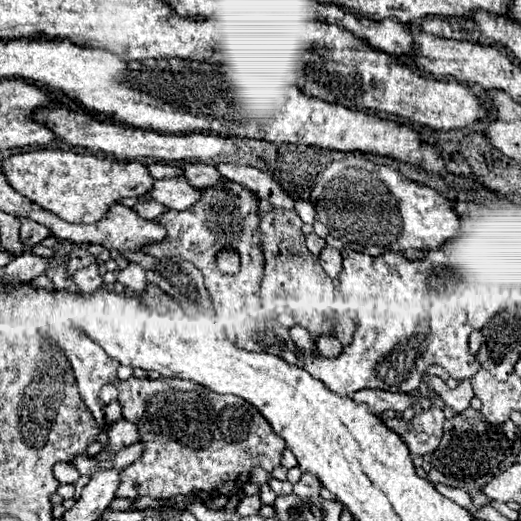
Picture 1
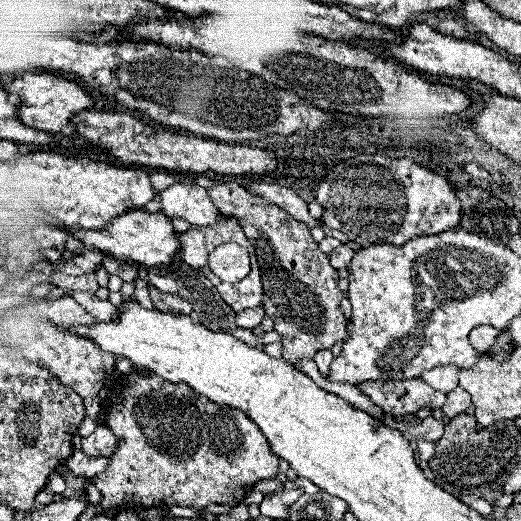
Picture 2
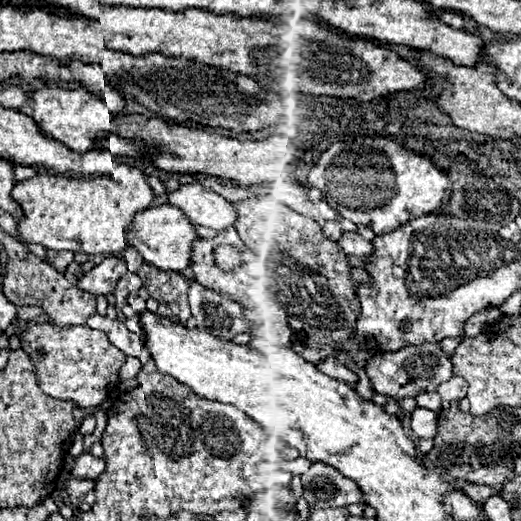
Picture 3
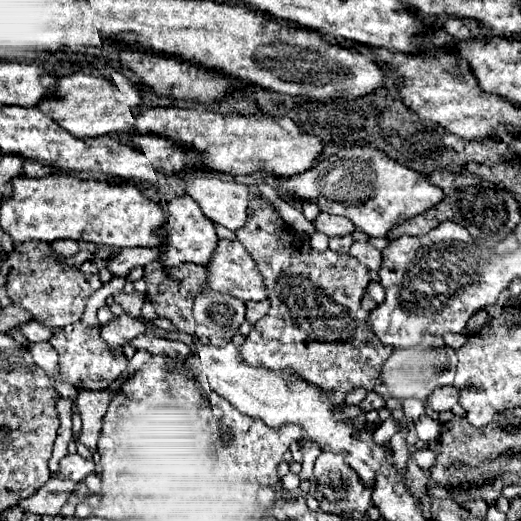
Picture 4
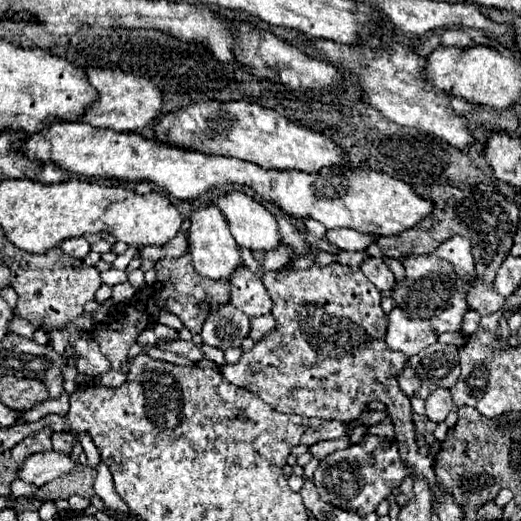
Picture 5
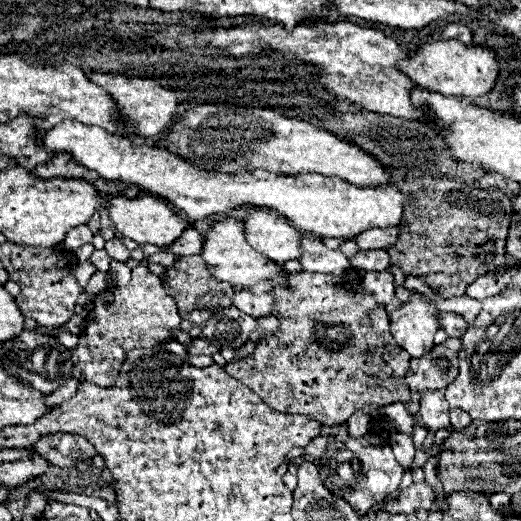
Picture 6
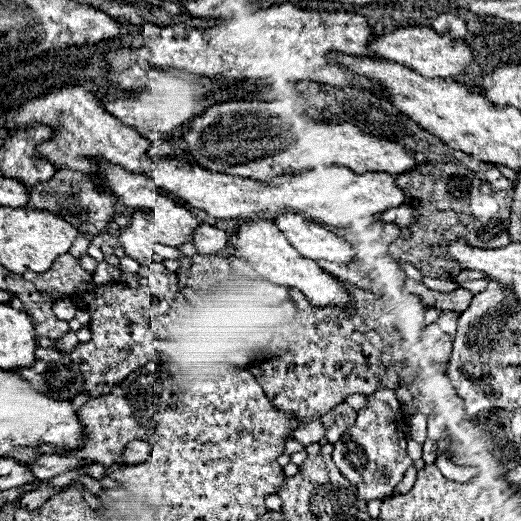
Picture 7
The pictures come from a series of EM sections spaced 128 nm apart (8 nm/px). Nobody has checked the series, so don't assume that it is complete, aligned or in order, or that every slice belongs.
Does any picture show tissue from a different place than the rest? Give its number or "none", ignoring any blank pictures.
none

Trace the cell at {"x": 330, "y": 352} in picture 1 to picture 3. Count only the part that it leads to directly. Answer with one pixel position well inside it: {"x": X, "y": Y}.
{"x": 339, "y": 370}

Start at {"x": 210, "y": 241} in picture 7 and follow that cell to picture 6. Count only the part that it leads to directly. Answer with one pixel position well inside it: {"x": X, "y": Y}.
{"x": 191, "y": 243}

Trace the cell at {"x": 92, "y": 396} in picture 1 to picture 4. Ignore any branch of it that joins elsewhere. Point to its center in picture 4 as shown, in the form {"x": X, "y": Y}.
{"x": 85, "y": 358}

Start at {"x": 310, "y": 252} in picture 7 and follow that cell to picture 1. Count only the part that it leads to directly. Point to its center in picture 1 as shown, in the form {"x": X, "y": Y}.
{"x": 177, "y": 193}

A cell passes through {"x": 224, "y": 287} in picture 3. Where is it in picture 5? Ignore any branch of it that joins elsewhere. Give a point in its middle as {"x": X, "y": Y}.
{"x": 248, "y": 294}

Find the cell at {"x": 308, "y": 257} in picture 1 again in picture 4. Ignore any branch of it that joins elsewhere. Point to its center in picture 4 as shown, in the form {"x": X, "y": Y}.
{"x": 318, "y": 324}

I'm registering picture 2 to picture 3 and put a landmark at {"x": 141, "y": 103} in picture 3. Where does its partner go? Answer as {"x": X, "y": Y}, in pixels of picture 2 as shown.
{"x": 143, "y": 105}

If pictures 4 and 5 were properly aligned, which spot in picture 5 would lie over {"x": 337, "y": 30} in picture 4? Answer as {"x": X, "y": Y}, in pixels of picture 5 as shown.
{"x": 330, "y": 39}

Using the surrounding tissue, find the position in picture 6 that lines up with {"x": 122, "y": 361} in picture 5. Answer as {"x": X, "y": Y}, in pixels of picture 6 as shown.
{"x": 121, "y": 356}

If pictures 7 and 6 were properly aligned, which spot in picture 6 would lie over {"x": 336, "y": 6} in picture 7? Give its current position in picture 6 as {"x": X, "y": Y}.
{"x": 349, "y": 21}

